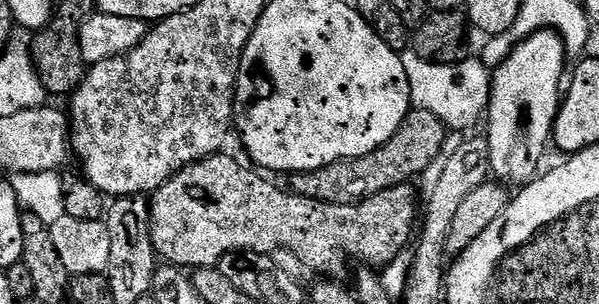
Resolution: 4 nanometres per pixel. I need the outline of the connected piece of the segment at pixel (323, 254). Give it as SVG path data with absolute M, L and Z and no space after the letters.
M217 152L182 167L173 178L154 191L150 198L152 211L146 217L146 229L157 255L163 261L164 258L168 261L165 263L176 268L215 267L224 254L247 252L272 256L278 250L285 250L293 253L308 272L317 270L320 274L332 274L339 268L343 258L353 258L361 262L364 268L387 267L393 261L391 258L403 248L408 236L408 224L412 220L411 185L395 186L377 194L369 194L359 202L335 206L303 198L287 189L279 190L266 179L259 178L264 176L245 166L239 166L224 152Z

